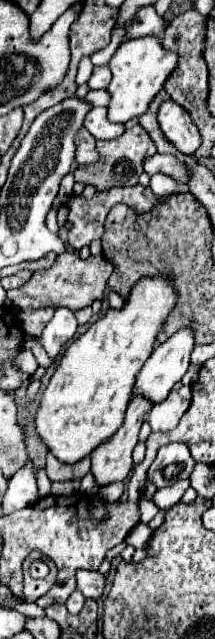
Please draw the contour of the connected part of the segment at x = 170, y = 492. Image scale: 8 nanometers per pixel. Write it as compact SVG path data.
M180 481L180 483L176 483L174 487L166 487L166 489L158 489L158 493L164 493L162 495L162 499L160 499L160 495L156 493L156 499L158 499L158 505L164 509L164 511L168 511L170 507L174 507L178 501L180 501L180 489L182 491L186 491L190 487L190 483L184 483L184 481Z

